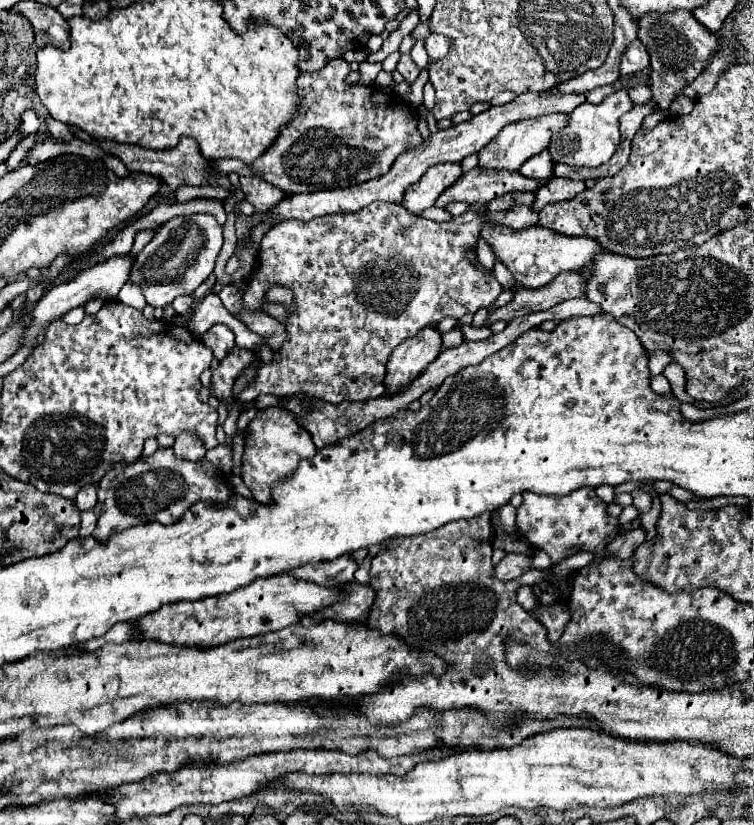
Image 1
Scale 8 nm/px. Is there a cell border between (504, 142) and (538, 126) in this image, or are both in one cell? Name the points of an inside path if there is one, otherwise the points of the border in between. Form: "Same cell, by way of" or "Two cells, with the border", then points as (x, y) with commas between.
Same cell, by way of (508, 138), (520, 129)

